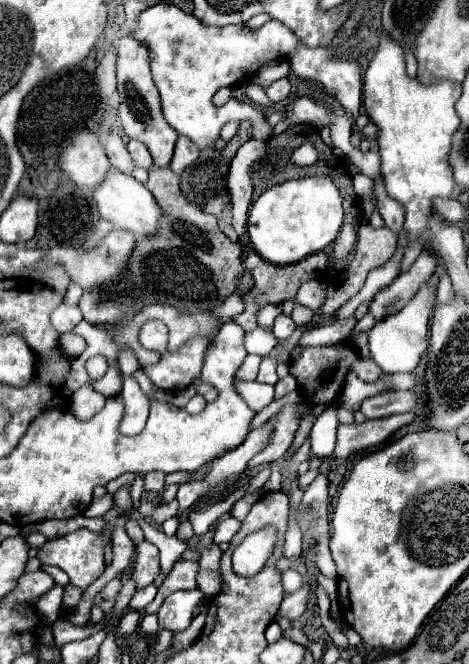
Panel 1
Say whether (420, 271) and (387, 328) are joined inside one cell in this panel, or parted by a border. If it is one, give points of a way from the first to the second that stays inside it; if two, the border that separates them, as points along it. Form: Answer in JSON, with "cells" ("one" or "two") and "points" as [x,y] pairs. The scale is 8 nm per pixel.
{"cells":"two","points":[[377,321],[381,321],[386,317],[399,313],[418,294],[419,289],[429,281],[429,278],[431,278],[431,276],[434,275]]}

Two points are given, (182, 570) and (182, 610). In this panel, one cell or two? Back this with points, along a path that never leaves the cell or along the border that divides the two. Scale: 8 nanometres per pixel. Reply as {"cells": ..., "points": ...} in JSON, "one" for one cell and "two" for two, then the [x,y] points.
{"cells":"two","points":[[157,614],[160,607],[162,607],[164,599],[174,593],[174,591],[192,591],[192,589],[197,588]]}

